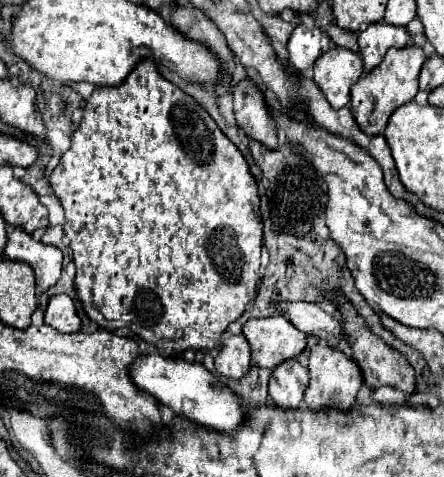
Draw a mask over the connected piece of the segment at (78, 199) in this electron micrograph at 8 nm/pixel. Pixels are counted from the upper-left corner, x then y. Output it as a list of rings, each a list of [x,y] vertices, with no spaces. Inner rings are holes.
[[[144,58],[140,60],[134,70],[126,76],[126,80],[120,84],[120,86],[98,86],[92,96],[86,100],[86,106],[84,106],[84,116],[82,116],[82,122],[78,126],[78,130],[74,130],[72,134],[72,146],[62,154],[60,158],[60,164],[54,168],[54,172],[50,174],[50,184],[54,186],[54,194],[56,198],[60,200],[60,204],[64,206],[66,210],[66,224],[64,224],[64,232],[70,240],[70,248],[72,248],[72,258],[74,258],[74,264],[76,264],[76,292],[78,292],[78,298],[82,300],[82,306],[86,310],[86,314],[90,316],[92,322],[96,322],[98,326],[106,328],[106,330],[118,330],[118,328],[130,328],[134,334],[138,334],[140,338],[144,338],[146,342],[154,342],[164,356],[174,356],[174,354],[182,354],[184,350],[202,350],[202,352],[208,352],[212,350],[214,346],[218,346],[220,342],[220,336],[222,332],[228,328],[230,322],[238,320],[242,316],[242,312],[246,310],[246,306],[254,300],[256,296],[256,286],[260,282],[260,248],[262,248],[262,218],[260,218],[260,198],[258,198],[258,184],[256,184],[256,178],[252,176],[250,172],[250,166],[246,162],[246,158],[242,156],[242,152],[226,138],[226,134],[218,128],[218,124],[212,120],[212,116],[192,98],[188,96],[186,92],[182,92],[178,86],[174,86],[172,82],[168,82],[156,68],[156,62],[152,58]]]

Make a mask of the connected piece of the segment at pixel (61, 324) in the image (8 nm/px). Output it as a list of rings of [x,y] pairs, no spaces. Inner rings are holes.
[[[58,294],[50,300],[50,304],[44,312],[44,320],[46,320],[48,326],[52,326],[52,328],[56,328],[58,332],[64,332],[64,334],[80,332],[80,328],[82,328],[74,300],[66,294]]]

